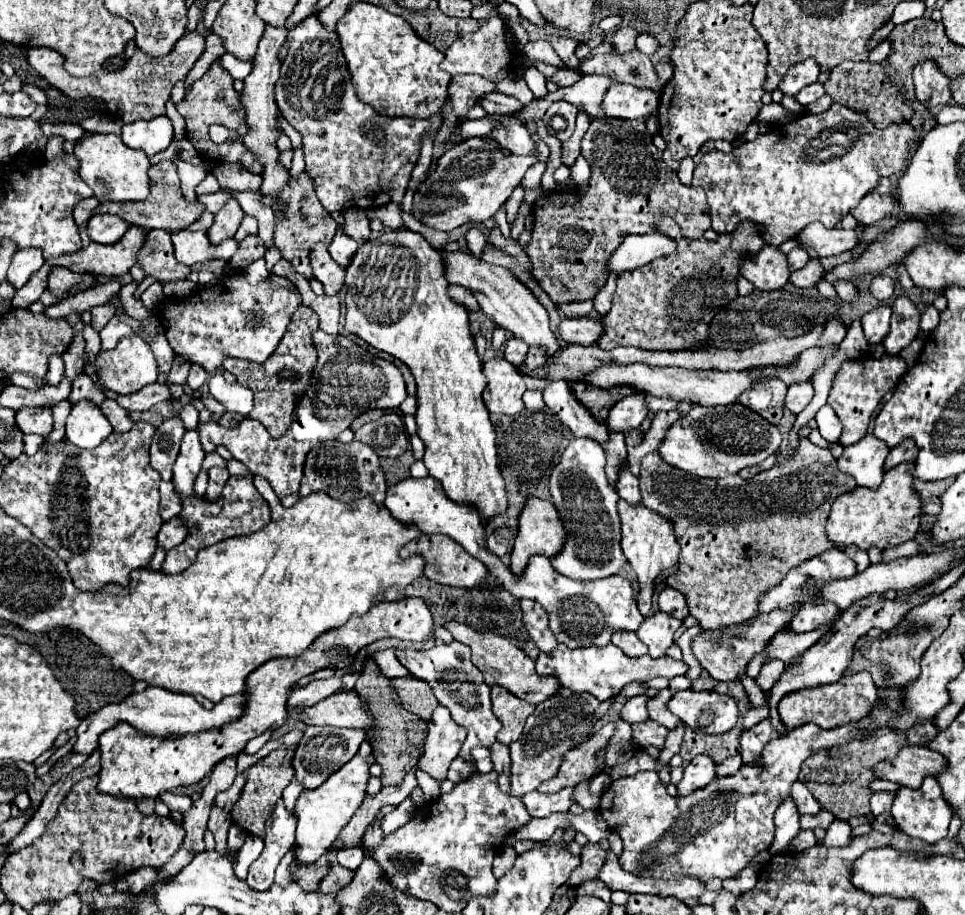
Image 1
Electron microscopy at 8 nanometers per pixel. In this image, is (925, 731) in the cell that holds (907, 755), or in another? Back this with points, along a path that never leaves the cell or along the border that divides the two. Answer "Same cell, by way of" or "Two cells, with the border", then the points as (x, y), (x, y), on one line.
Two cells, with the border (877, 779), (872, 770), (874, 764), (881, 761), (891, 761), (902, 746), (927, 745)

